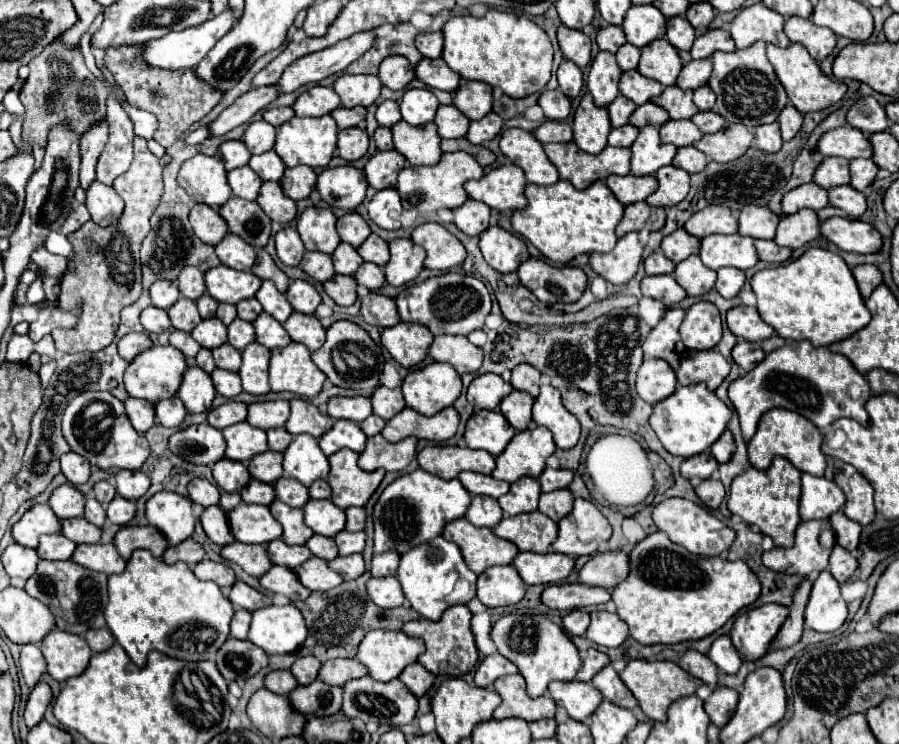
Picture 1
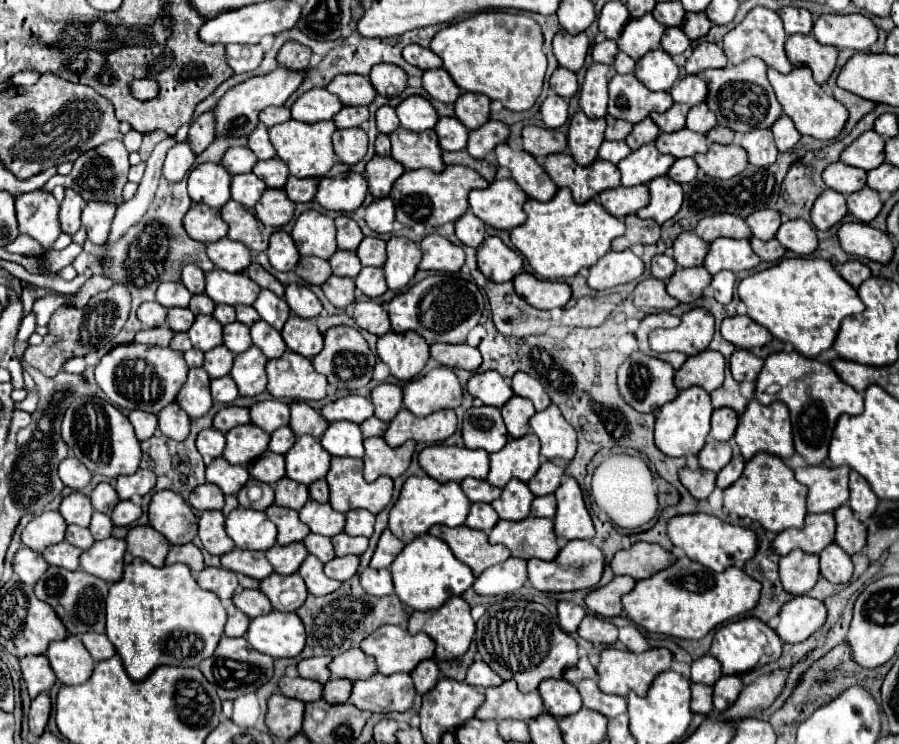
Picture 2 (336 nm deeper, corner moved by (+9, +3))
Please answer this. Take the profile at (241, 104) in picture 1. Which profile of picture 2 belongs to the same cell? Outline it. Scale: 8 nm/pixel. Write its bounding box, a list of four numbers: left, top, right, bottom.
[162,141,196,183]

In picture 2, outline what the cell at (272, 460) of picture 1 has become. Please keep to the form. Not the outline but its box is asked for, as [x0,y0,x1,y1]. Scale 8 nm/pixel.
[248,451,286,485]

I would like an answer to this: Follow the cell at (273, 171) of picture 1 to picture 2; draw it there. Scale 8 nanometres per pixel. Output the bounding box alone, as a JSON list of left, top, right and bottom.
[254,157,288,189]

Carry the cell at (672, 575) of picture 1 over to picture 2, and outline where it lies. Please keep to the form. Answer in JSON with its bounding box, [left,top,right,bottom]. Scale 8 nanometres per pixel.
[622,557,762,639]

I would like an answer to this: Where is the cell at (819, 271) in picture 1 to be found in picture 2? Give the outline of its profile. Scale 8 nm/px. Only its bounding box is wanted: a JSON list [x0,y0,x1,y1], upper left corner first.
[738,257,864,357]

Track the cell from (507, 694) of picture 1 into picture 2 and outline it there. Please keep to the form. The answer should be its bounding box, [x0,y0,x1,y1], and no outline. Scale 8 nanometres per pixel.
[478,681,544,719]

